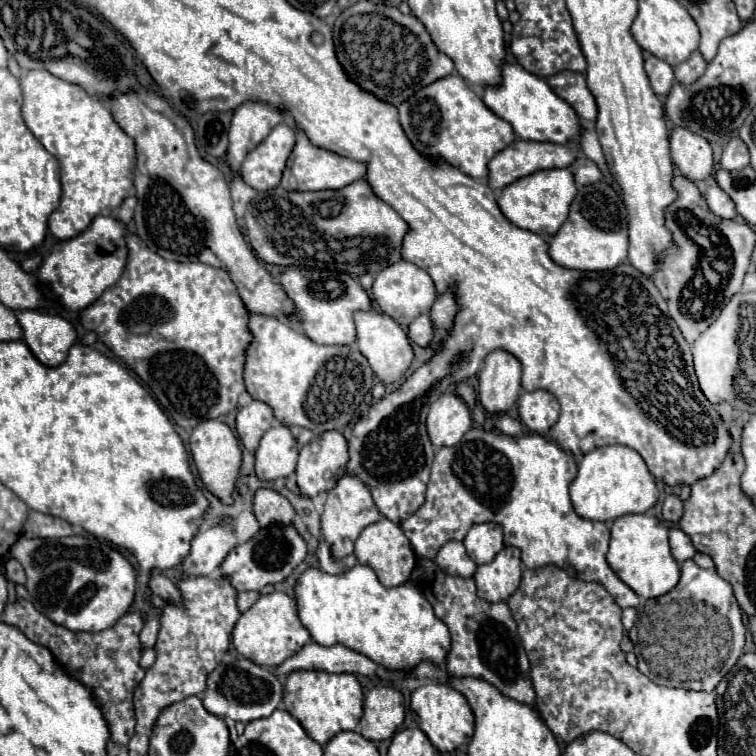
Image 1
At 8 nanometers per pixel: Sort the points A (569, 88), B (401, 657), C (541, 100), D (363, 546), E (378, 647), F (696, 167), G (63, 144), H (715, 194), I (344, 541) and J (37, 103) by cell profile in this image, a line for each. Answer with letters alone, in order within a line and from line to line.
A
B E
C
D
F
G J
H
I

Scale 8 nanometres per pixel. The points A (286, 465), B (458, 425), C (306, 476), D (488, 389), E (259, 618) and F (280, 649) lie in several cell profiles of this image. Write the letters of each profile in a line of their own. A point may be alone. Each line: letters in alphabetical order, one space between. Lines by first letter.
A
B
C
D
E F

